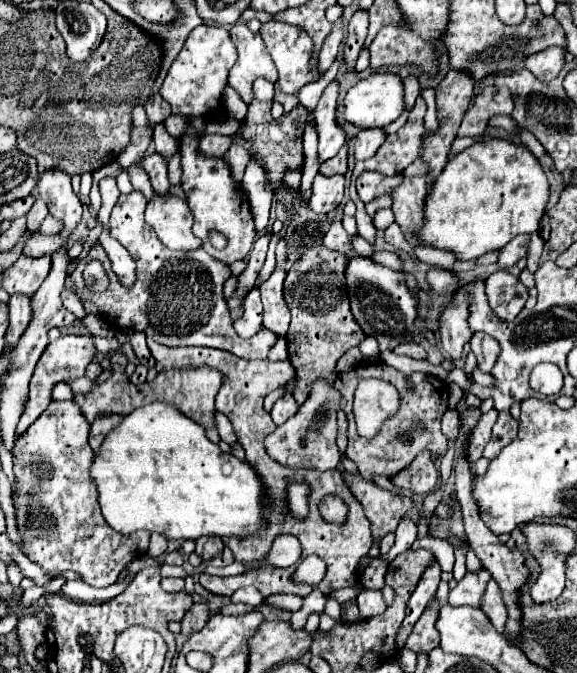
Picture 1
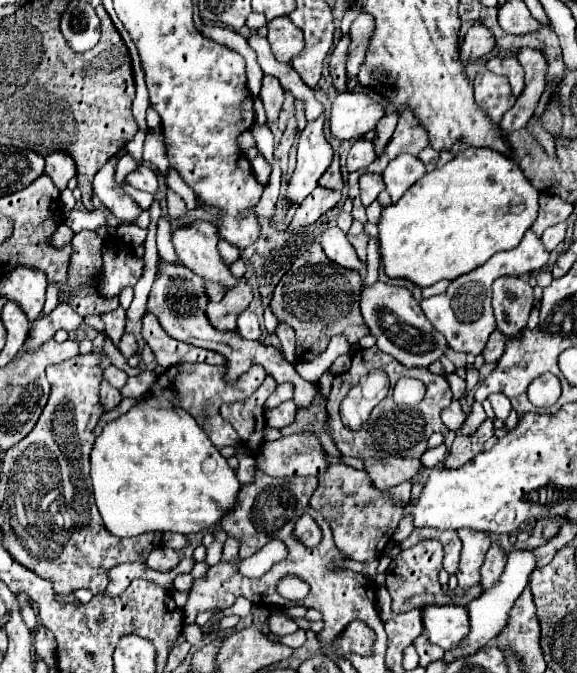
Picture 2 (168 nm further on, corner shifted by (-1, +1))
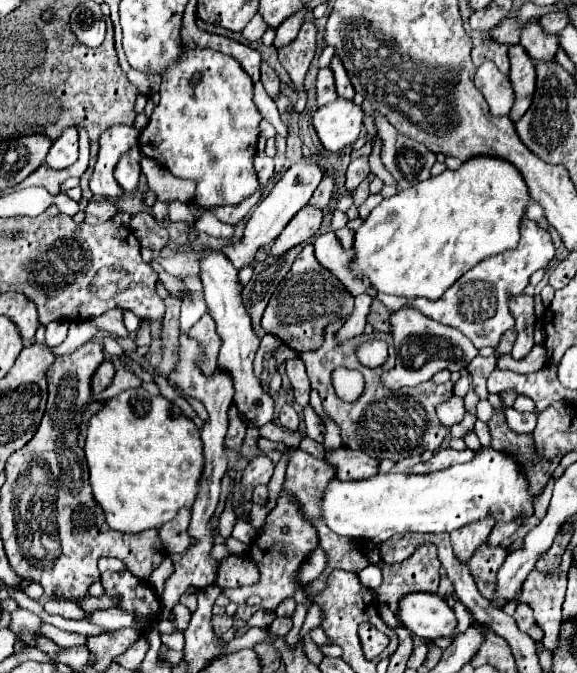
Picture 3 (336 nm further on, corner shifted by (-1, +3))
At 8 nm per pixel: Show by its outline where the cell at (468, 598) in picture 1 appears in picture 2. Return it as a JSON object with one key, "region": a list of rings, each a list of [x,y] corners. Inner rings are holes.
{"region":[[[460,528],[458,536],[462,540],[462,556],[458,576],[458,588],[468,590],[480,584],[480,568],[484,564],[484,556],[490,548],[490,538],[484,532],[472,532],[468,528]]]}

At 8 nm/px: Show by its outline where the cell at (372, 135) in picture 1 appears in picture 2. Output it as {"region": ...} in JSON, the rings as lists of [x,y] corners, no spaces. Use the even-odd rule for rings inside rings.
{"region":[[[358,138],[348,154],[348,170],[354,172],[354,170],[362,170],[366,168],[368,164],[372,164],[376,158],[376,152],[374,152],[374,142],[368,140],[368,138]]]}

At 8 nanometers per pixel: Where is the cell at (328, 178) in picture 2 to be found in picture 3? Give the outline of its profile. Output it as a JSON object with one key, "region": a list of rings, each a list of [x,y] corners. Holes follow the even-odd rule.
{"region":[[[324,176],[324,180],[320,182],[320,186],[314,192],[314,198],[310,198],[310,206],[324,208],[328,204],[330,196],[332,196],[332,190],[334,190],[334,178],[332,176]]]}

